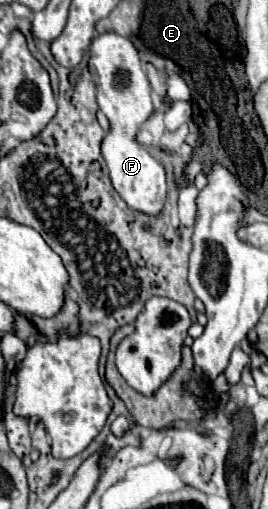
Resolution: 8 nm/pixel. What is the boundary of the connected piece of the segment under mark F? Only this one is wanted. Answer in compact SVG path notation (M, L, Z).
M98 34L92 44L90 74L98 88L98 106L110 122L110 130L102 140L102 156L110 170L110 182L118 196L128 204L130 210L138 210L148 216L158 216L164 210L168 184L164 166L150 154L150 150L136 142L138 130L148 122L154 112L152 88L146 78L146 70L138 58L134 44L118 34Z

